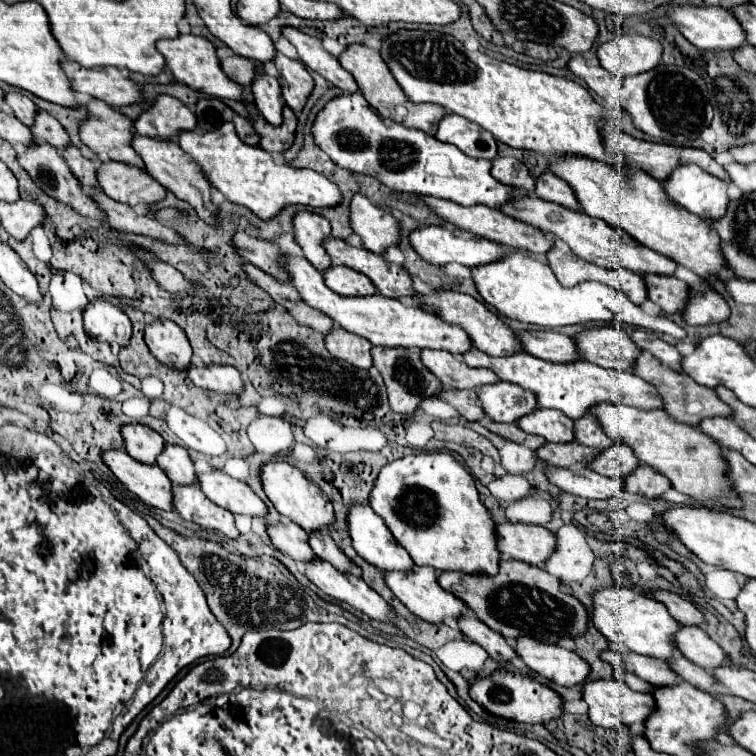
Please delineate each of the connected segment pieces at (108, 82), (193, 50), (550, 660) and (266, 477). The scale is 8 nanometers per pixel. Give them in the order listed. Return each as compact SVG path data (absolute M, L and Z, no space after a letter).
M63 58L61 70L77 92L95 96L109 106L127 106L139 100L139 86L121 76L117 68L83 68L73 60Z
M179 34L177 38L171 40L159 40L157 50L163 54L167 68L171 70L171 74L175 76L177 82L199 90L203 94L209 96L217 96L217 98L231 98L231 100L253 100L253 96L249 92L245 92L239 84L235 84L233 80L229 80L223 70L219 68L219 58L215 54L215 46L203 38L203 36L195 36L195 34Z
M523 636L517 640L515 650L531 670L559 686L583 684L591 672L591 666L581 656L557 644L543 644Z
M285 462L267 464L261 472L261 480L263 480L265 494L275 504L275 508L283 516L287 516L289 520L299 524L305 532L317 532L317 530L329 528L329 524L333 524L335 512L333 512L331 500L321 490L317 490L315 484L309 478L305 478L303 472L299 472L297 468L285 464Z

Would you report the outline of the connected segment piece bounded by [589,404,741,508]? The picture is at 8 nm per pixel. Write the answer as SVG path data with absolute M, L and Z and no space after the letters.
M597 404L597 408L593 408L593 412L589 414L599 420L605 434L609 434L617 442L625 442L629 448L633 448L637 460L643 462L641 468L633 472L633 476L625 478L625 490L649 498L659 498L667 488L673 486L677 492L691 496L699 504L707 504L709 500L719 498L723 508L741 506L735 494L725 494L731 492L731 486L729 480L725 478L727 466L725 460L721 460L723 454L719 444L711 440L707 434L703 434L699 428L693 428L689 424L679 424L673 418L669 418L663 410L641 412L637 408L629 408L621 404Z

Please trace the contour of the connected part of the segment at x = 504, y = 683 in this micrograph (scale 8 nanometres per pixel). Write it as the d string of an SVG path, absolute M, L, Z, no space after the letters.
M497 670L491 676L483 678L481 682L473 684L471 698L495 716L503 716L507 720L517 720L525 724L545 724L553 720L553 716L563 716L563 698L553 688L537 680L531 680L529 676L503 670Z

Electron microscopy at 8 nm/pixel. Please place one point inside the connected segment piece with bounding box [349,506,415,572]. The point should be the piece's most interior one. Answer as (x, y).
(371, 538)

